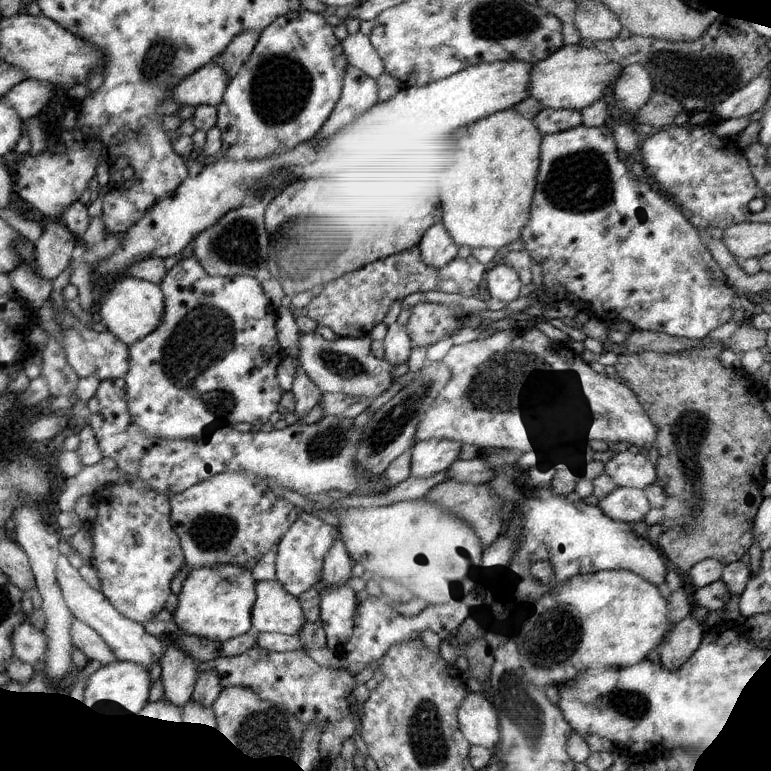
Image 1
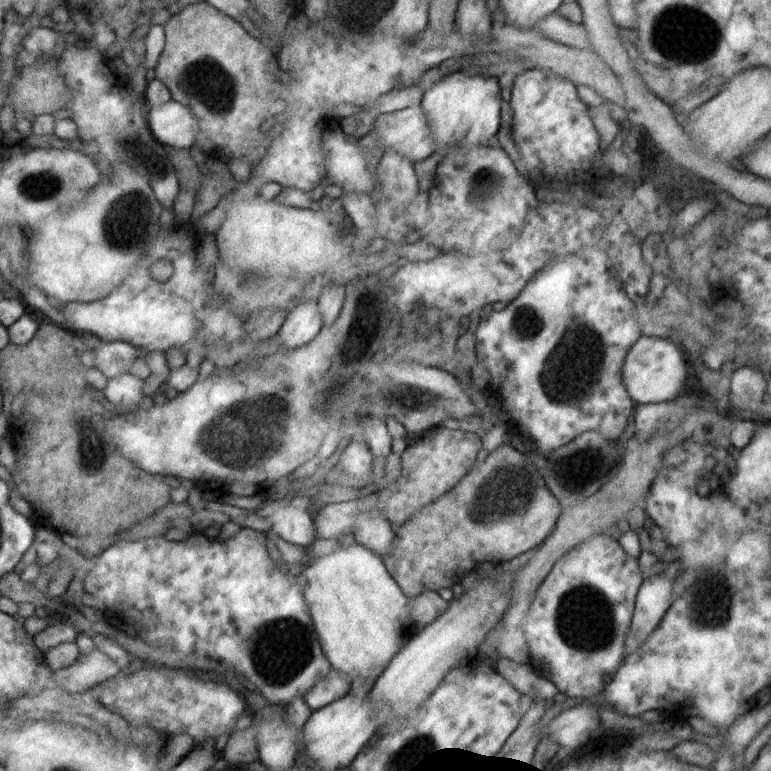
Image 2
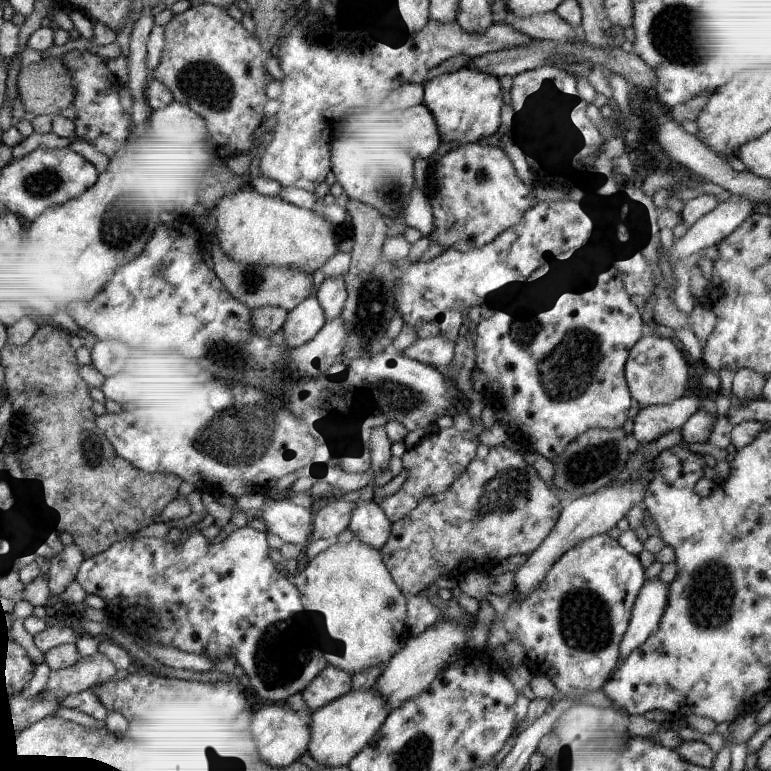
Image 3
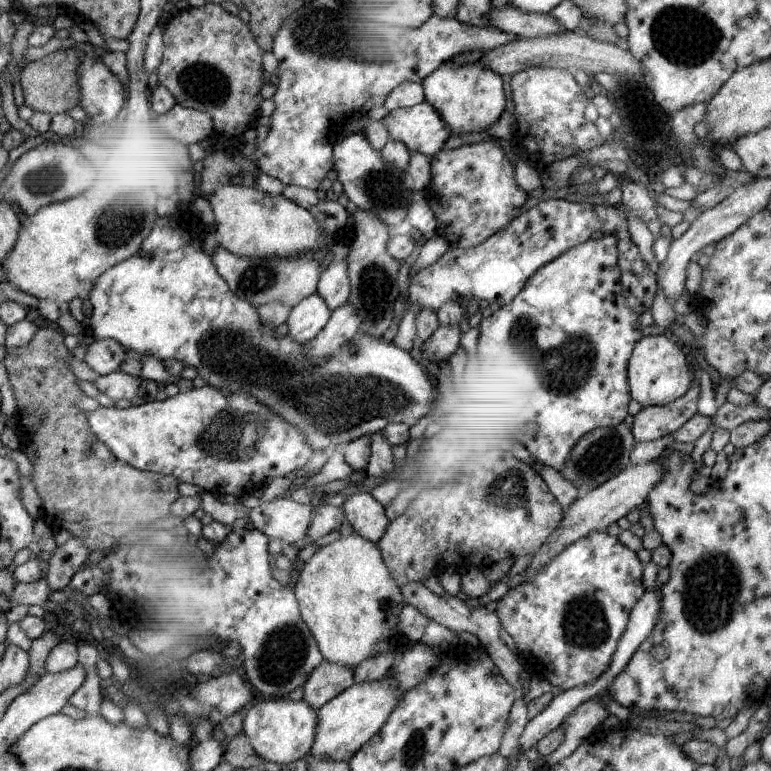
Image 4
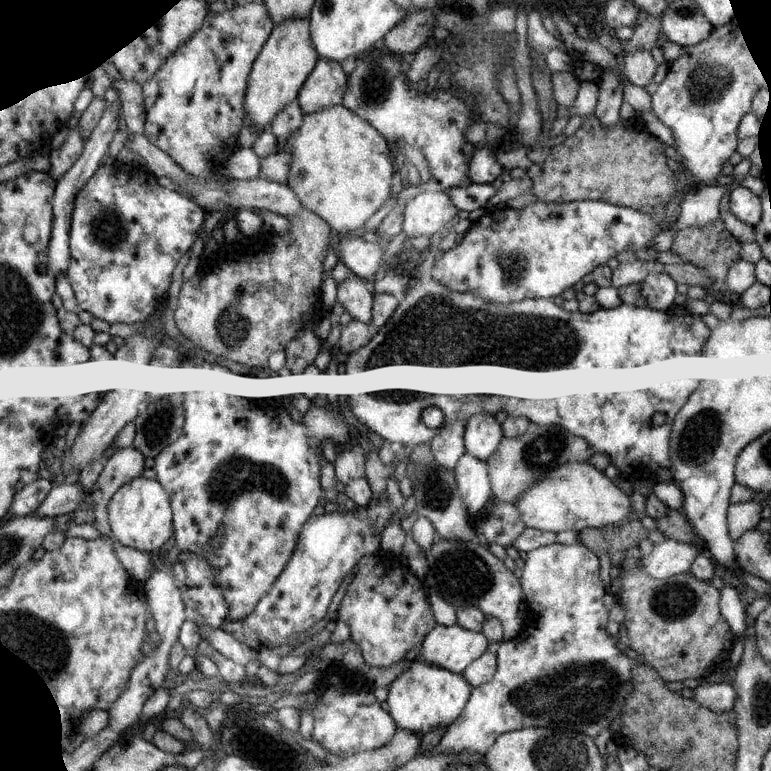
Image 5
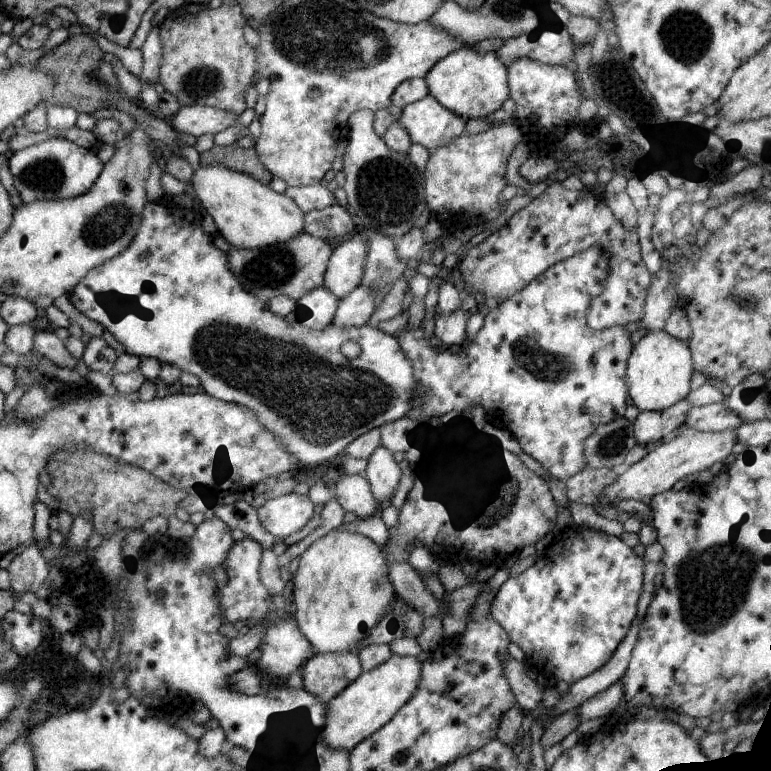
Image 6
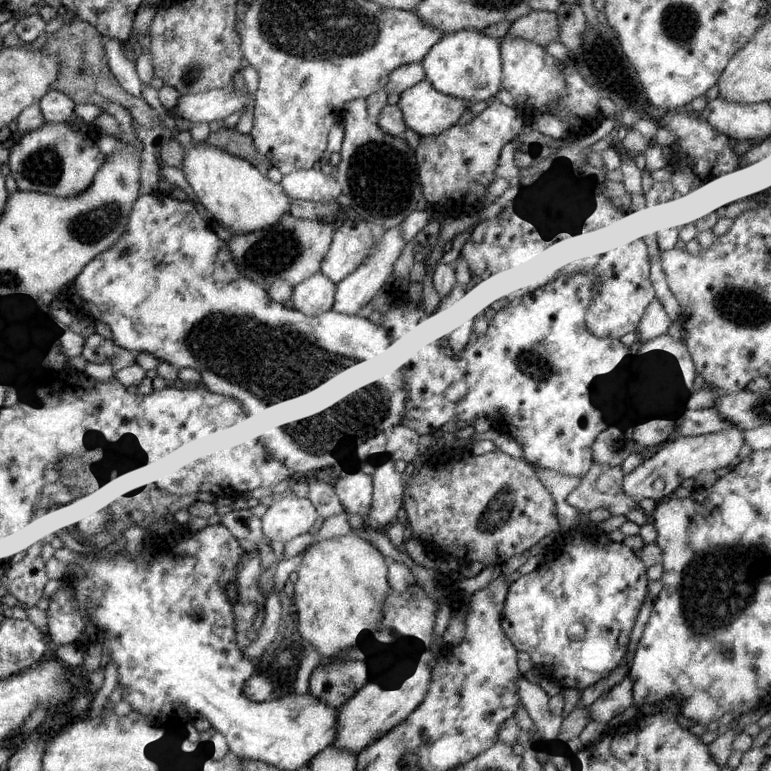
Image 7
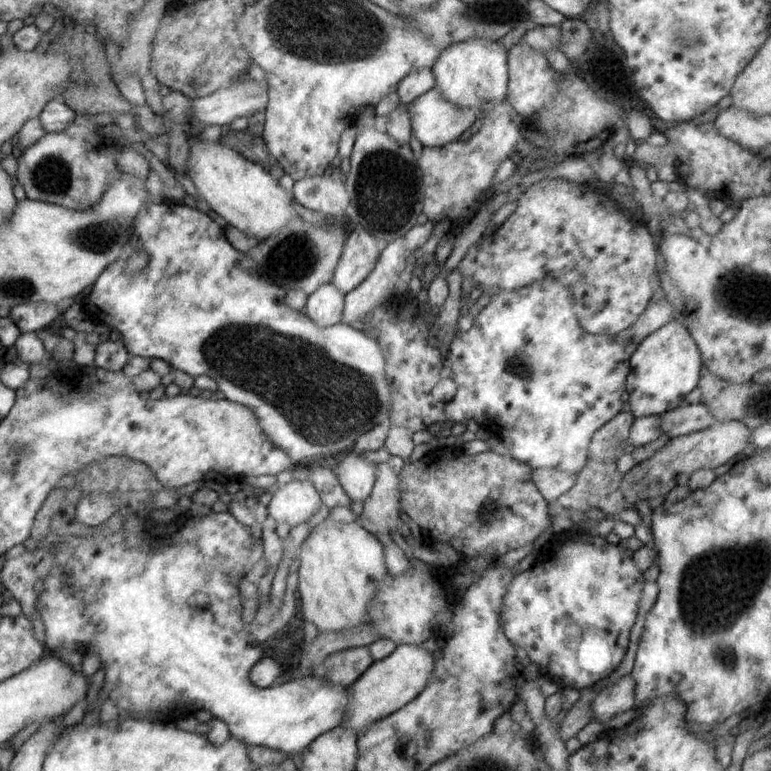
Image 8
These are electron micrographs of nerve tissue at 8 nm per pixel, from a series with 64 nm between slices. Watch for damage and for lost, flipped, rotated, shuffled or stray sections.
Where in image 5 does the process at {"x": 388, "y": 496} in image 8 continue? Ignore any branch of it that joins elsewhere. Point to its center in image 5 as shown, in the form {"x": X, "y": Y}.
{"x": 356, "y": 297}

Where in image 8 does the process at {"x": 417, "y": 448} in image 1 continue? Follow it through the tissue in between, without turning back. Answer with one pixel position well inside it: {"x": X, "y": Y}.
{"x": 327, "y": 306}

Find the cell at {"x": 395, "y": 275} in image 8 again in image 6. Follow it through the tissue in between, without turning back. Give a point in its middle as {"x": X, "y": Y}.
{"x": 354, "y": 310}

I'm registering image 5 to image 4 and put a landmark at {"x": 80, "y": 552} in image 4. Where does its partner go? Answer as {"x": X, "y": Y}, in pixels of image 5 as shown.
{"x": 600, "y": 103}

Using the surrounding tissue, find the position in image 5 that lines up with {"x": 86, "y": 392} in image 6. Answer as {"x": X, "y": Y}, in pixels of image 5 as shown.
{"x": 658, "y": 251}

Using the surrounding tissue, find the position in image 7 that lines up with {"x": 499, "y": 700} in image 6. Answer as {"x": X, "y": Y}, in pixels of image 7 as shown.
{"x": 503, "y": 708}

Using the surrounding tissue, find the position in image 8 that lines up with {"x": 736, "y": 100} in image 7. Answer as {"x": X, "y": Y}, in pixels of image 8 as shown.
{"x": 745, "y": 115}

